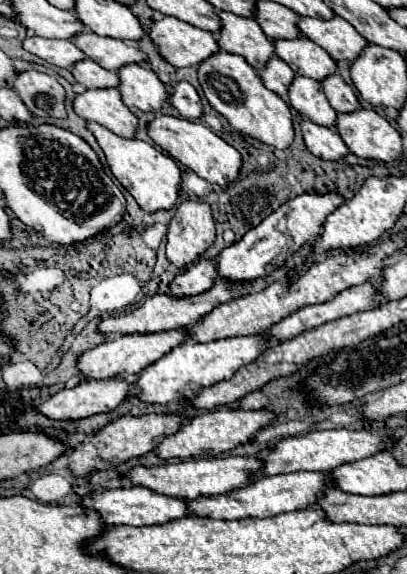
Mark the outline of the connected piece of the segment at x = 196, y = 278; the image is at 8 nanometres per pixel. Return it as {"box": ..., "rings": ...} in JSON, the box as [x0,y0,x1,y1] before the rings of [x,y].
{"box":[168,261,216,297],"rings":[[[198,261],[196,265],[188,267],[180,275],[174,277],[170,283],[168,295],[172,297],[192,297],[208,291],[216,281],[216,265],[214,261]]]}

